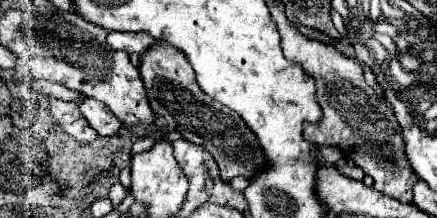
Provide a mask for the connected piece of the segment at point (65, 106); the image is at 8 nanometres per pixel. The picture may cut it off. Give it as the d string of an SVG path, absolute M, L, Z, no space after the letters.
M47 95L47 99L49 99L51 115L65 129L65 133L69 133L75 141L89 143L89 141L97 139L97 131L93 131L93 127L81 115L81 111L79 111L79 107L75 103L61 101L61 99L51 97L51 95Z

